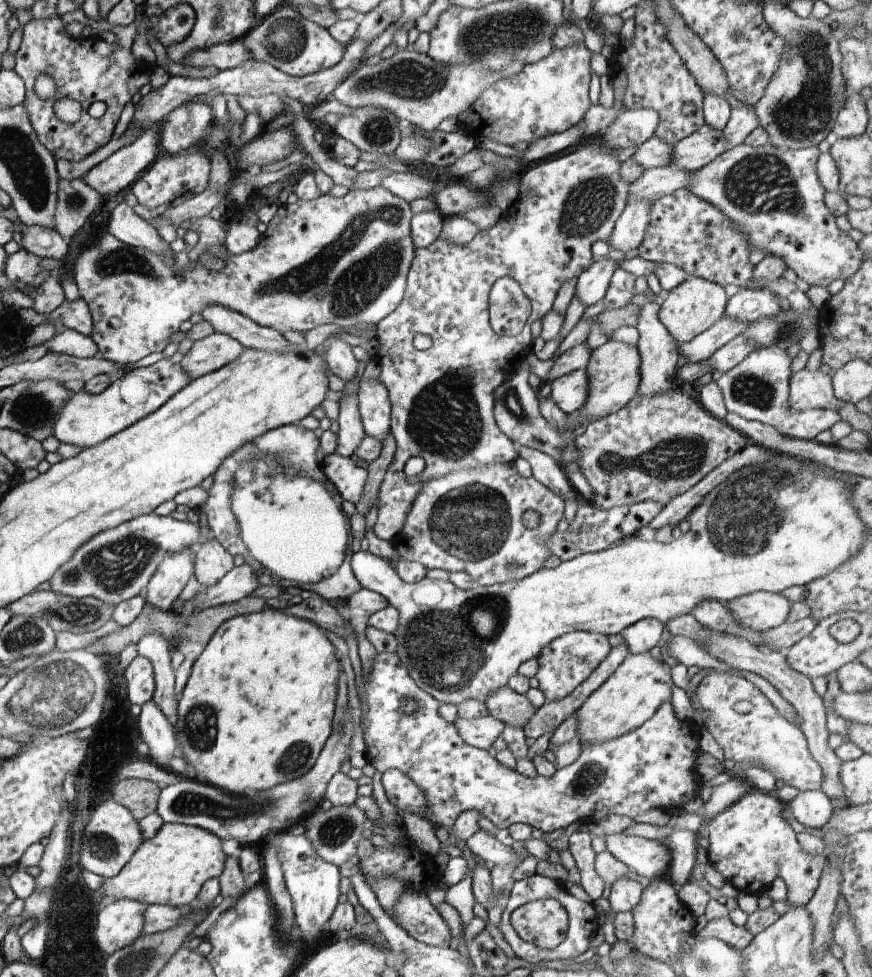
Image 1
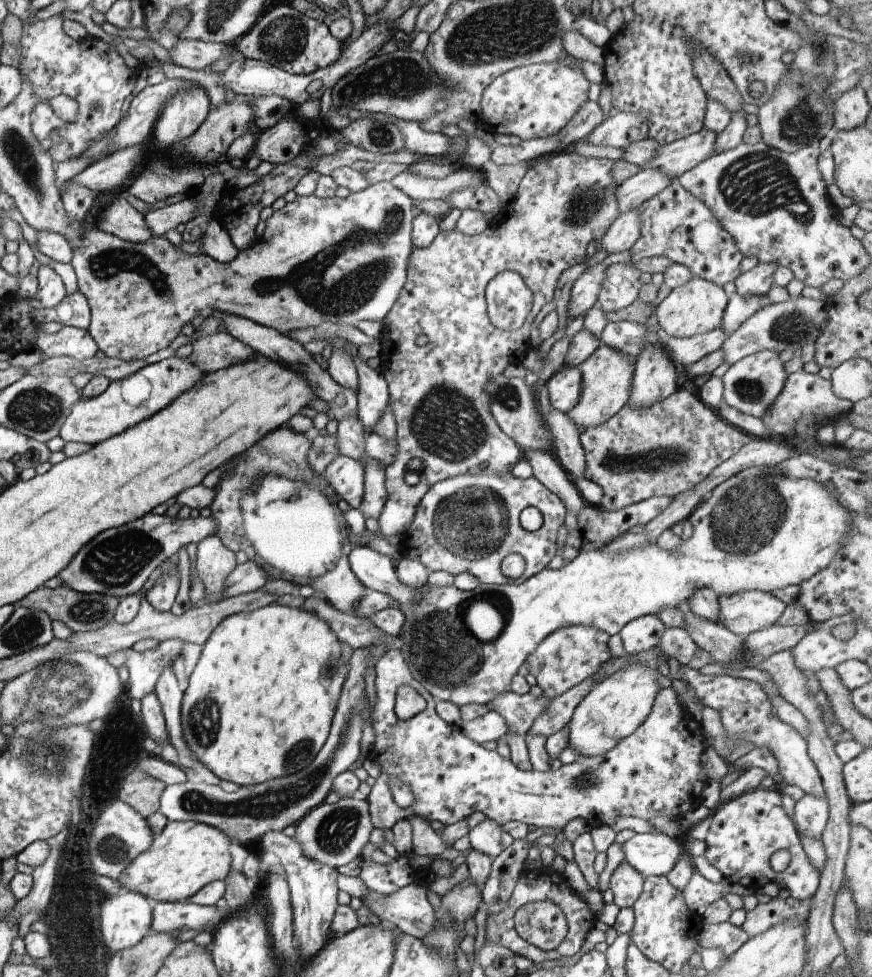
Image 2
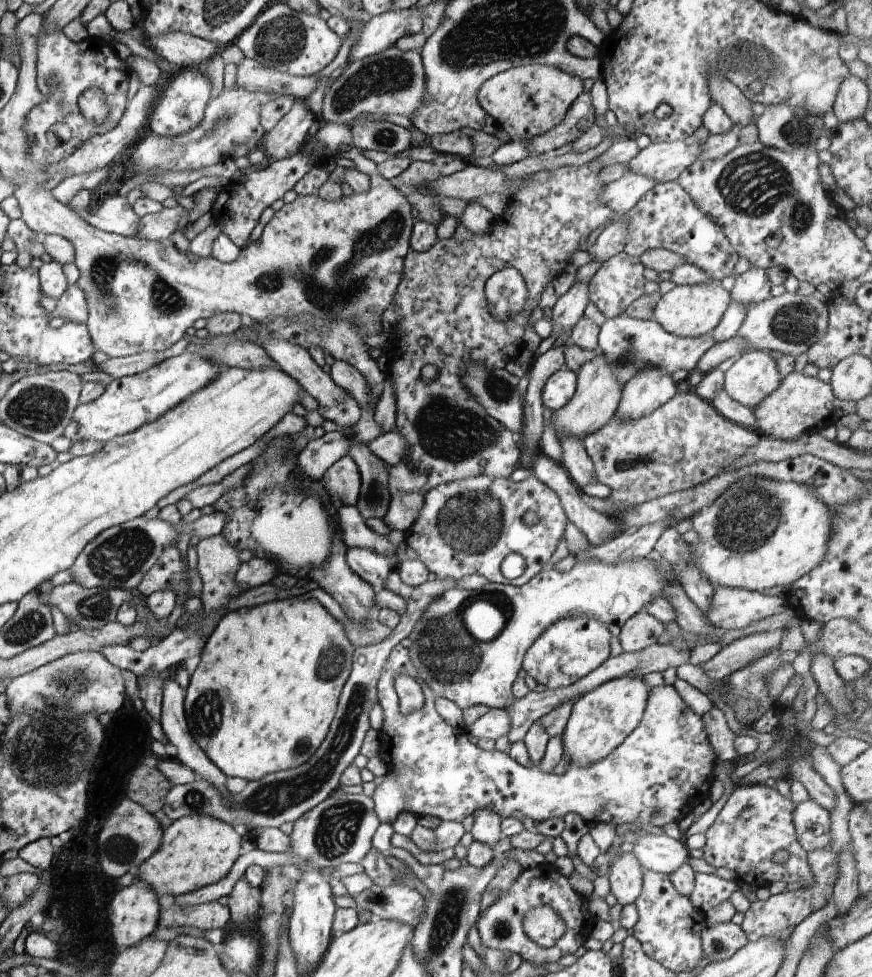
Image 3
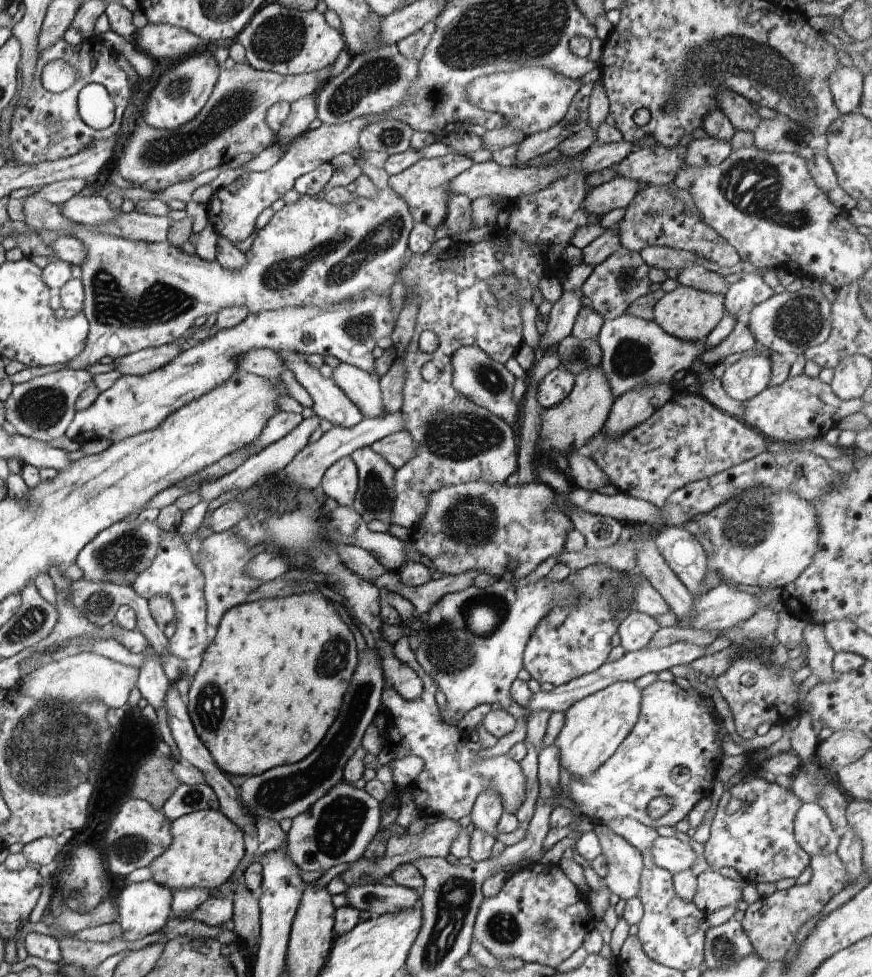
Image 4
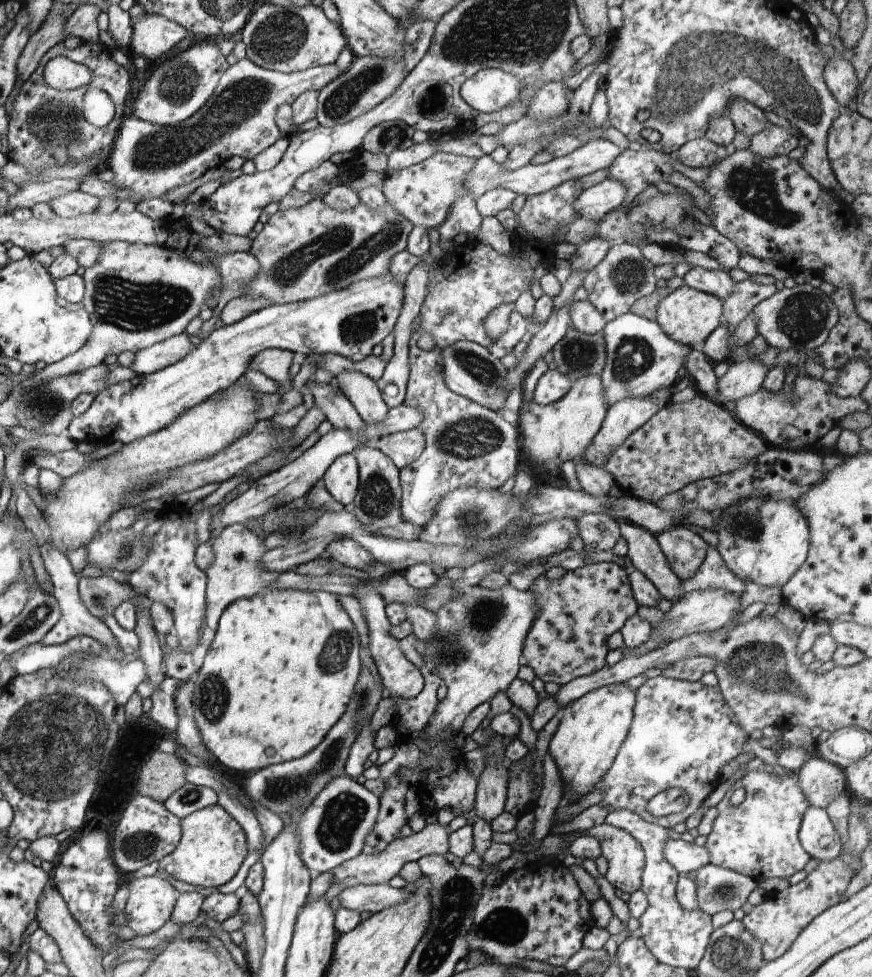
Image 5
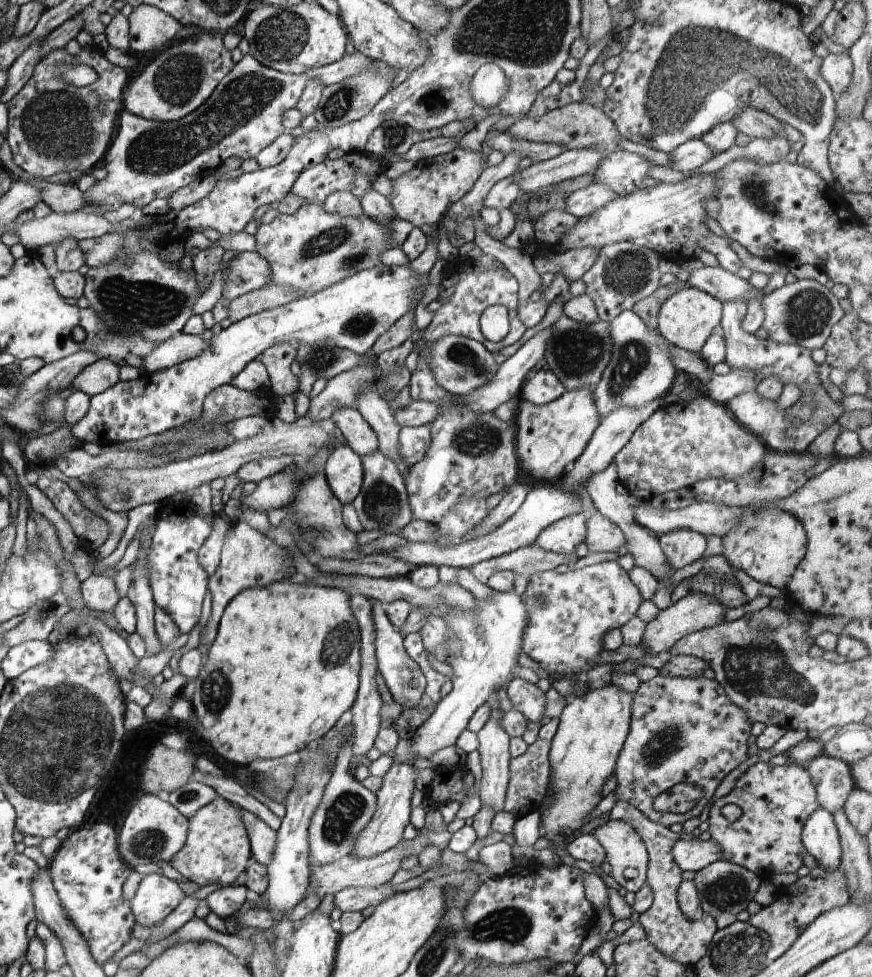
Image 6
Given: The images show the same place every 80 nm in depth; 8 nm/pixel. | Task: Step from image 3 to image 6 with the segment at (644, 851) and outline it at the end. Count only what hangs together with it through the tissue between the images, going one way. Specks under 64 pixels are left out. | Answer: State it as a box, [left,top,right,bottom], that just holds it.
[673,839,723,872]

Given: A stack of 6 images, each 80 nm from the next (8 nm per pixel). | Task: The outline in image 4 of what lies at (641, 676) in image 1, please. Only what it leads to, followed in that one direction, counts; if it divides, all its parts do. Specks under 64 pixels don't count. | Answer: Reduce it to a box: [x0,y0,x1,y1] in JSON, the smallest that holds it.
[554,681,642,779]

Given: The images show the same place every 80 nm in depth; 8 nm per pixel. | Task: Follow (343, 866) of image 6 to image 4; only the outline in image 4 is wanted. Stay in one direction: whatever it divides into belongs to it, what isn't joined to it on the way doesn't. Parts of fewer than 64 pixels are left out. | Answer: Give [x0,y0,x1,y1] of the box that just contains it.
[339,819,462,887]

